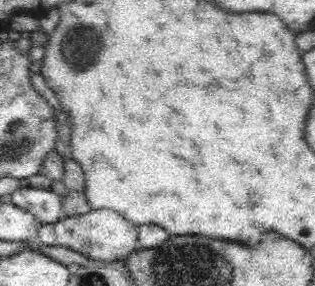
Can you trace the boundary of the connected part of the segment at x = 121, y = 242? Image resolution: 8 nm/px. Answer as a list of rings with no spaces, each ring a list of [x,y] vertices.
[[[91,209],[80,215],[63,216],[54,222],[55,244],[81,253],[91,261],[115,262],[138,250],[138,226],[111,209]]]

